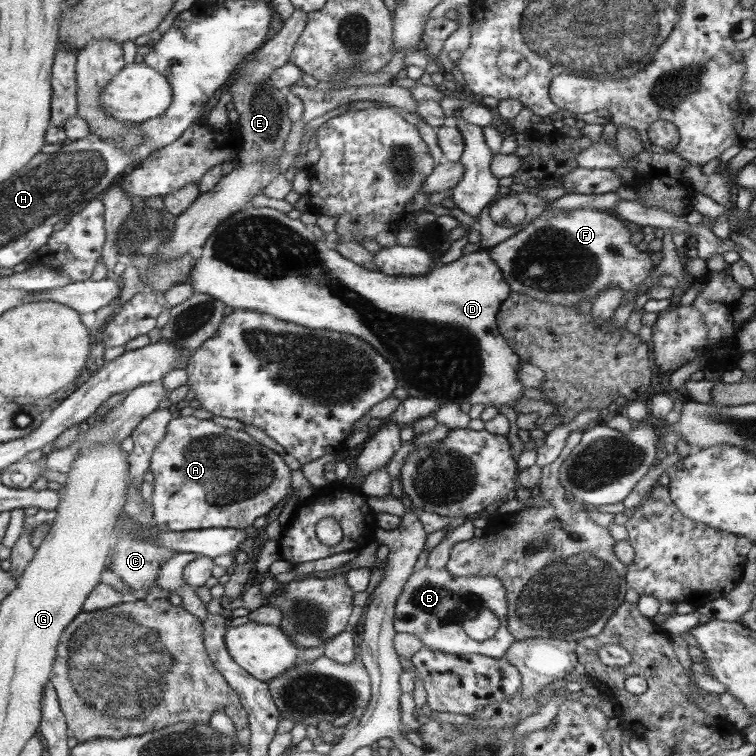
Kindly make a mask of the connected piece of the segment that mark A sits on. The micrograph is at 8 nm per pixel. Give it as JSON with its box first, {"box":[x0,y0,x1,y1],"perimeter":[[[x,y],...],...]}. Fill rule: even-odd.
{"box":[149,416,293,532],"perimeter":[[[181,416],[180,418],[174,418],[167,427],[166,435],[164,439],[156,446],[153,456],[150,460],[149,469],[154,473],[154,493],[150,497],[150,505],[152,509],[153,523],[162,532],[182,532],[186,530],[207,530],[210,528],[236,528],[246,529],[250,527],[250,524],[260,518],[260,516],[268,516],[268,510],[272,512],[272,508],[288,498],[292,494],[293,487],[293,470],[290,470],[286,466],[282,456],[276,454],[274,450],[258,444],[254,438],[246,434],[244,431],[232,430],[232,428],[223,428],[218,424],[214,424],[213,420],[199,420],[194,416]]]}

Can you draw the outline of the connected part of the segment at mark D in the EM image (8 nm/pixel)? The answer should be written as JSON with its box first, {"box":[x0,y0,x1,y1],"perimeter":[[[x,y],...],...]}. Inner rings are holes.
{"box":[187,202,524,409],"perimeter":[[[252,202],[245,205],[245,208],[234,213],[234,216],[226,218],[222,224],[218,225],[216,232],[206,242],[200,258],[196,259],[192,265],[187,283],[194,288],[194,293],[212,295],[212,298],[222,300],[226,306],[232,306],[234,309],[253,310],[259,313],[270,314],[270,316],[282,319],[286,322],[293,322],[300,326],[305,326],[309,330],[332,330],[340,333],[354,335],[367,343],[370,343],[382,354],[384,358],[389,359],[390,363],[396,368],[398,383],[409,396],[416,398],[431,398],[432,401],[441,405],[456,402],[484,404],[486,407],[496,407],[501,409],[502,405],[514,407],[514,401],[524,397],[524,384],[520,382],[518,373],[521,372],[521,356],[517,354],[513,347],[506,342],[505,337],[500,333],[497,326],[497,314],[501,310],[501,304],[510,297],[512,287],[505,278],[501,267],[494,262],[488,249],[481,248],[478,251],[469,254],[463,254],[459,259],[448,264],[436,266],[432,271],[422,276],[394,276],[383,273],[382,271],[372,271],[360,266],[353,260],[346,258],[336,249],[328,248],[322,240],[308,230],[308,224],[302,224],[302,219],[292,220],[286,213],[278,212],[277,209],[268,206],[253,206]]]}

